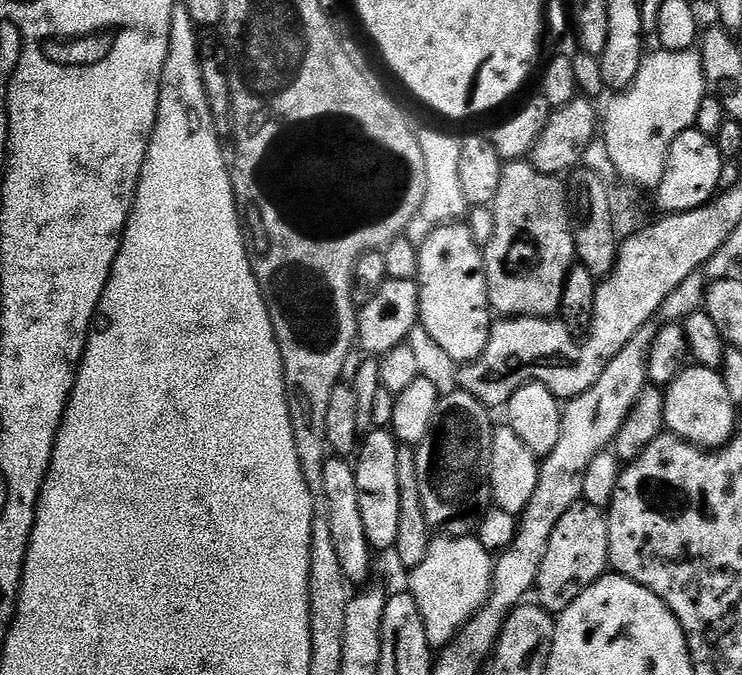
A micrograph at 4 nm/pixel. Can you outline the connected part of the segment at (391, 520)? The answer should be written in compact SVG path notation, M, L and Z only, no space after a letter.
M373 430L363 437L354 460L358 482L358 506L362 509L362 522L366 525L366 538L377 553L395 549L398 542L398 521L402 515L402 502L398 494L398 450L401 445L388 430Z

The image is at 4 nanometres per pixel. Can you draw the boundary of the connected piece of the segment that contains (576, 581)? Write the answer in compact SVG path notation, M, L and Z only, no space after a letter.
M587 502L570 506L562 518L558 518L558 526L554 526L554 534L550 534L550 546L546 550L546 558L542 558L542 566L538 570L535 595L541 608L559 614L581 596L587 588L593 587L596 581L609 571L608 518L605 509Z

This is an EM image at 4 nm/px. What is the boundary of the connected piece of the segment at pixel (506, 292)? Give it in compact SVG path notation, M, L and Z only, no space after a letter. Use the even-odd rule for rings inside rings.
M512 158L507 162L499 171L498 190L490 205L494 234L482 248L488 302L500 318L552 318L561 311L564 287L577 263L570 192L561 177L542 174L527 159Z

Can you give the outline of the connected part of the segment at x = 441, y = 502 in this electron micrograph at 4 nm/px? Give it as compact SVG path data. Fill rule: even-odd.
M445 391L434 410L434 422L426 438L416 448L418 462L418 486L422 486L422 510L426 510L426 522L437 533L446 536L471 536L480 527L484 513L493 507L492 498L492 424L493 413L469 392Z

